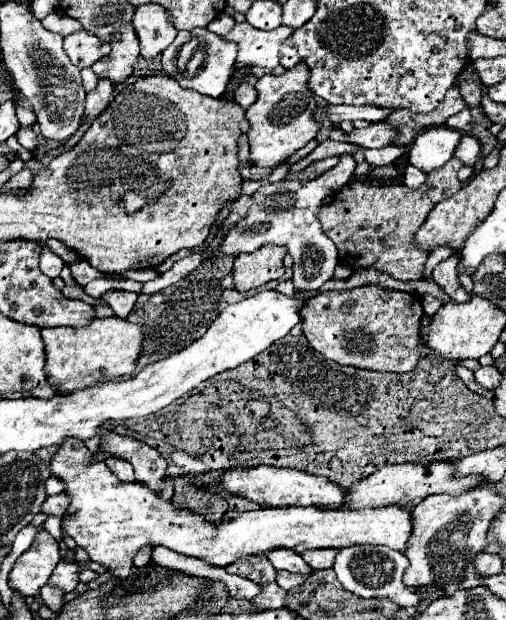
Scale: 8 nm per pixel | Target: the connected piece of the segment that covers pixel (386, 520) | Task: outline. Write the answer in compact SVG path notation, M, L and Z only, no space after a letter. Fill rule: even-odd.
M68 438L52 459L52 473L62 477L72 499L62 525L76 545L88 551L92 561L110 567L110 573L122 579L130 575L134 555L146 545L164 545L176 553L226 567L240 557L266 555L280 547L304 553L306 549L342 549L356 543L376 543L404 551L412 531L412 513L396 505L358 511L322 511L318 507L258 509L214 525L200 513L174 507L172 501L164 501L146 485L120 481L104 462L90 464L92 456L83 441Z

